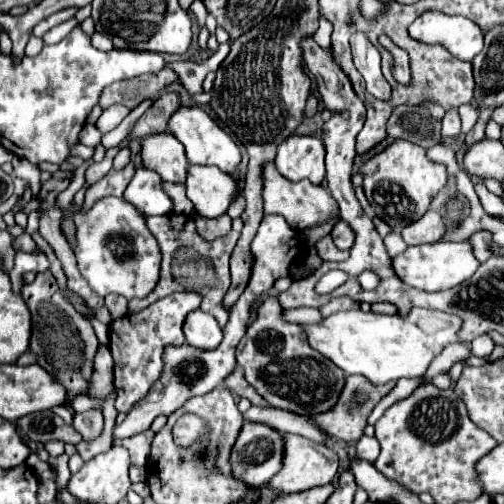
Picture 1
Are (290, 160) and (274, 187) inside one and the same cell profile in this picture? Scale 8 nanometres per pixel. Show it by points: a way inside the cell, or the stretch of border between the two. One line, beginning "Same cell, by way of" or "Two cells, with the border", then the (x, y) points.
Two cells, with the border (274, 162), (277, 171), (283, 177), (289, 179), (289, 181), (299, 182), (306, 179), (312, 181), (315, 185), (325, 183)

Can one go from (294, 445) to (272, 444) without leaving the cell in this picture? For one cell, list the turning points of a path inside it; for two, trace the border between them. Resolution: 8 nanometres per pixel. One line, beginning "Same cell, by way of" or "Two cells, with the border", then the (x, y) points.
Two cells, with the border (268, 484), (268, 482), (281, 470), (282, 467), (282, 460), (284, 459), (284, 438), (282, 438), (282, 434)

